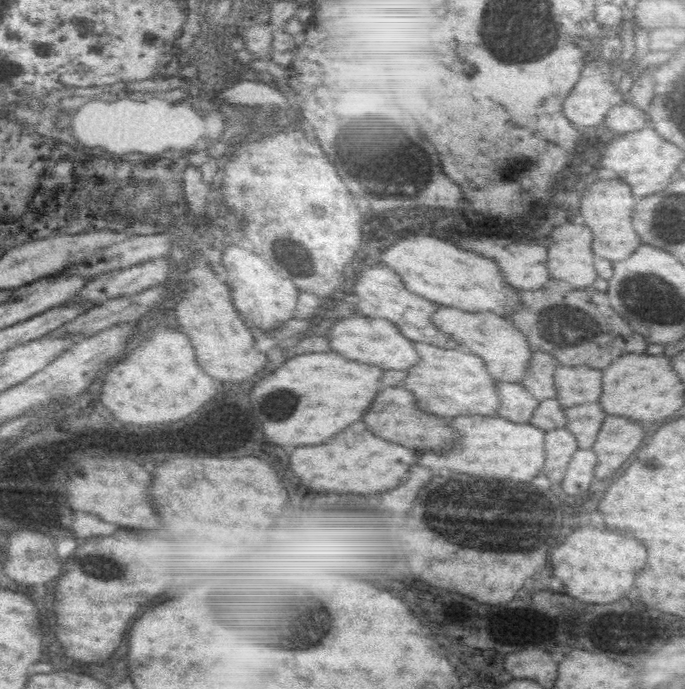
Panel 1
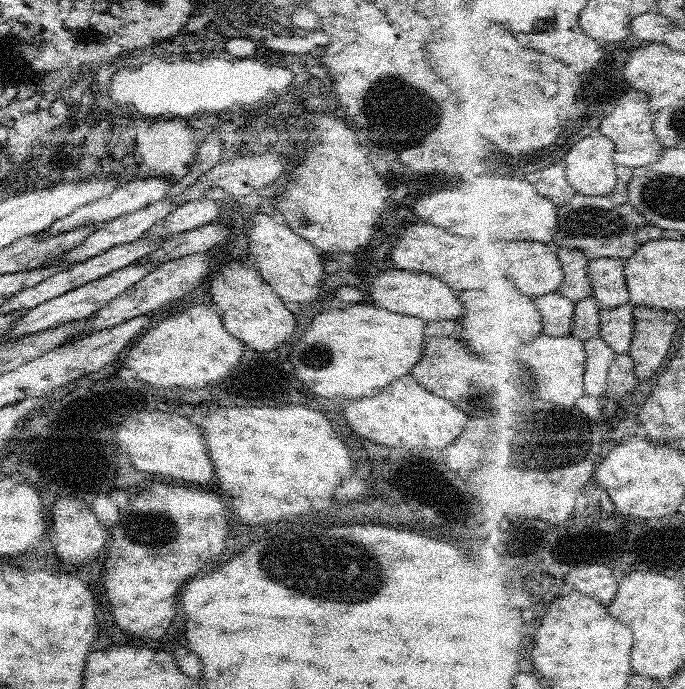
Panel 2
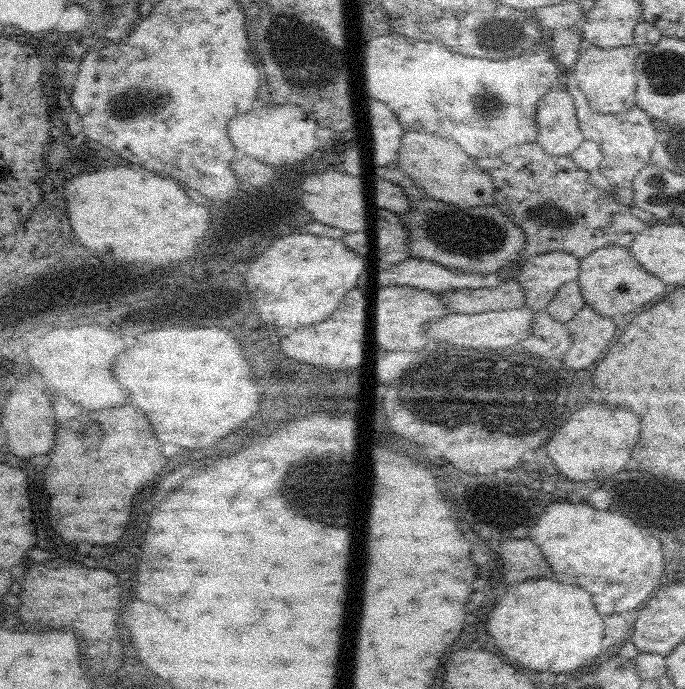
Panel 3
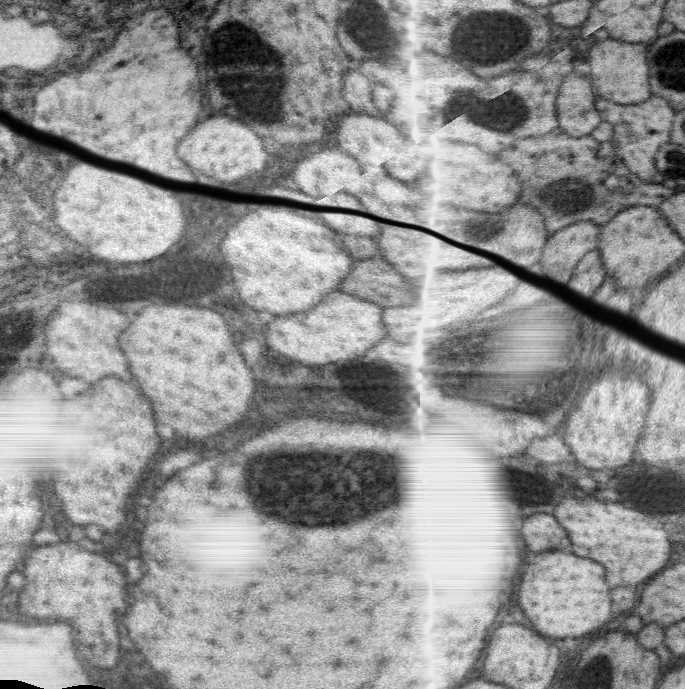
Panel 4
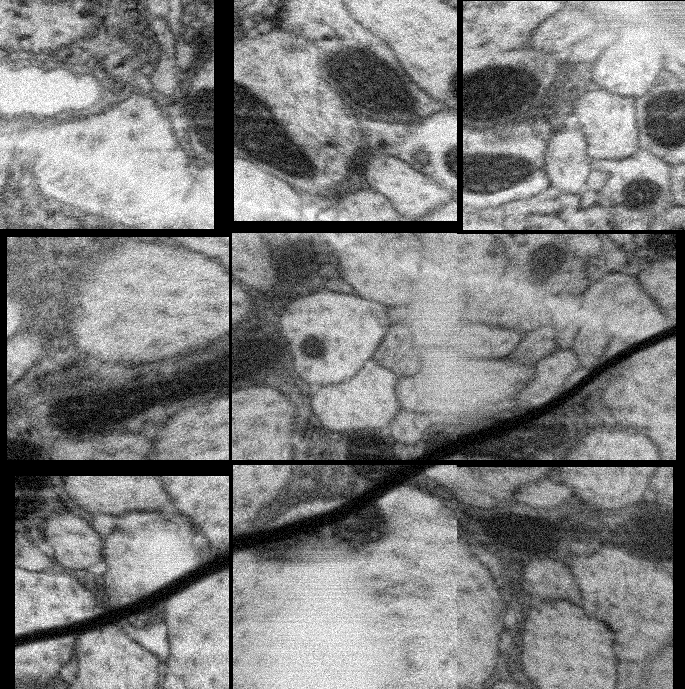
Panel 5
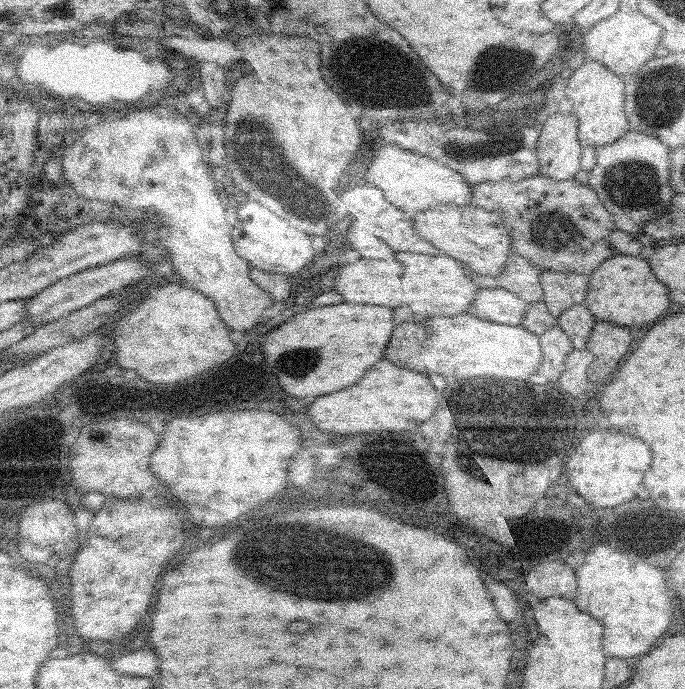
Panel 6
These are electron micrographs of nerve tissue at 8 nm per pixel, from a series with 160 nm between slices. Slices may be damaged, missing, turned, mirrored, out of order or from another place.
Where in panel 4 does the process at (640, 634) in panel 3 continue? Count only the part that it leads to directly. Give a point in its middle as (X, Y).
(676, 592)

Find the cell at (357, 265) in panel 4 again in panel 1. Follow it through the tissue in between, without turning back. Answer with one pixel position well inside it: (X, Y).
(392, 416)

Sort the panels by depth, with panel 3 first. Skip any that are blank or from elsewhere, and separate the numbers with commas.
3, 4, 5, 6, 1, 2

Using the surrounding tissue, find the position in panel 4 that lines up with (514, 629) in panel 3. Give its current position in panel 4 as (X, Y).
(535, 597)

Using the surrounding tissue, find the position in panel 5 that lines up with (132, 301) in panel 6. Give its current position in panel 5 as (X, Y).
(134, 282)

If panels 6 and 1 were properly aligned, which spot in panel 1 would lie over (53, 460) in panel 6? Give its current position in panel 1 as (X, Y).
(22, 479)

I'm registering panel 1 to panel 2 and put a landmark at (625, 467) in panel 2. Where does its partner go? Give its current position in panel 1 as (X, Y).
(587, 553)

